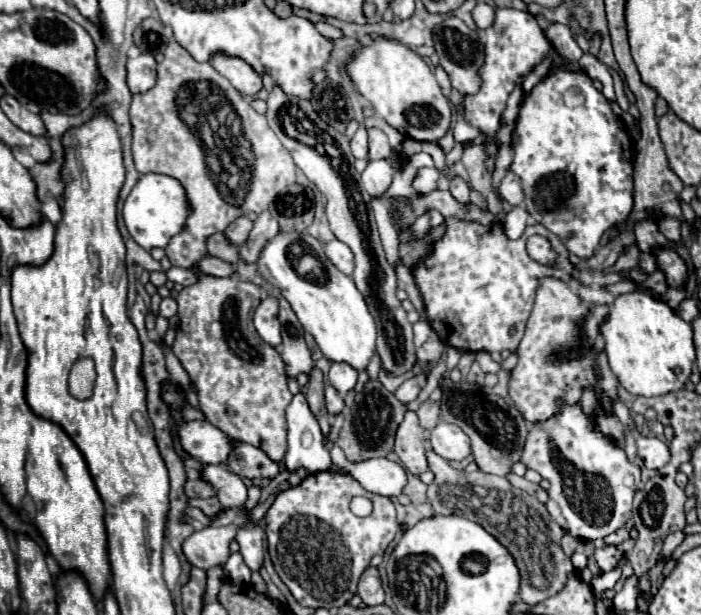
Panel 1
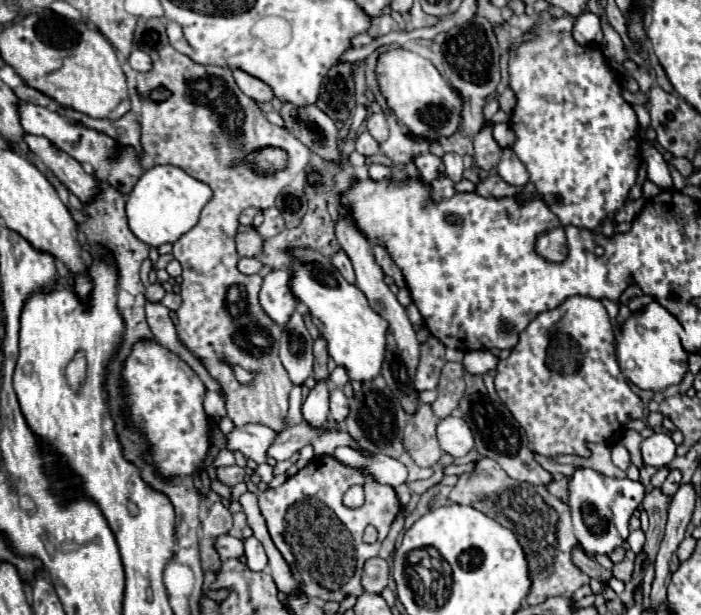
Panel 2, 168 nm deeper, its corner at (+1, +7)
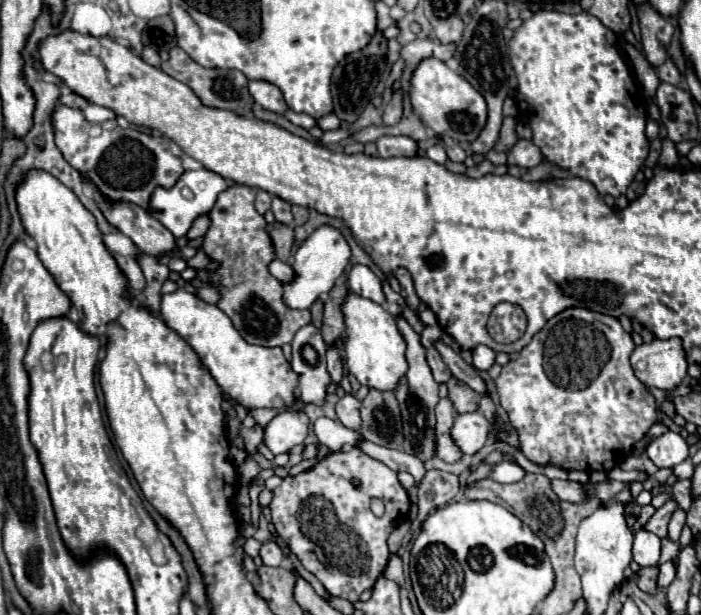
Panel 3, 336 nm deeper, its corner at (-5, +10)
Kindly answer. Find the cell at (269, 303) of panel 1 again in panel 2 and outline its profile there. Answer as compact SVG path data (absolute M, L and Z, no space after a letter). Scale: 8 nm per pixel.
M276 269L264 277L264 285L260 289L260 305L280 327L288 323L298 305L298 299L294 299L294 293L290 291L290 279L290 269Z

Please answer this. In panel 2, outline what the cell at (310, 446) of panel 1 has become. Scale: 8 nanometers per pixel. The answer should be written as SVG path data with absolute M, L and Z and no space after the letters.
M318 381L302 405L302 415L310 425L320 427L322 423L326 423L326 419L328 419L328 397L330 397L328 381Z

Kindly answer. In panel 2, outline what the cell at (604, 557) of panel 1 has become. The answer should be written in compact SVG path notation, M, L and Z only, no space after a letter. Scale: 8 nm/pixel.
M628 551L626 559L622 563L614 565L614 569L612 569L614 577L620 579L620 581L624 581L624 583L628 583L632 579L632 573L634 573L634 559L636 559L636 555L632 551Z

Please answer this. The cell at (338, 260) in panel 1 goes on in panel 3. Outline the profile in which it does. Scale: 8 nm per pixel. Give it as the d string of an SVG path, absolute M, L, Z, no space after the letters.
M352 264L346 276L348 276L348 290L356 292L358 296L364 296L364 298L374 300L376 304L386 302L384 292L382 292L380 278L368 266Z

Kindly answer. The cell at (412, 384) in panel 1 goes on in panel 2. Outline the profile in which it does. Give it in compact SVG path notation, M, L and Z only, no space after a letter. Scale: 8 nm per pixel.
M430 337L430 339L422 345L420 365L418 365L416 379L414 379L414 389L416 389L416 391L436 389L440 371L442 371L444 363L446 363L444 349L446 349L446 347L444 347L436 337Z

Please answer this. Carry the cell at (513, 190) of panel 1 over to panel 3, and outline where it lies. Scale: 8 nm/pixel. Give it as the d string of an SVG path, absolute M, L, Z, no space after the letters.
M518 140L514 148L508 152L508 164L520 168L534 168L542 162L540 150L530 140Z

